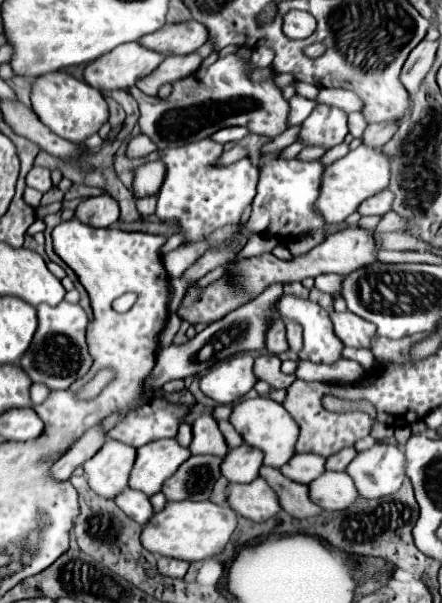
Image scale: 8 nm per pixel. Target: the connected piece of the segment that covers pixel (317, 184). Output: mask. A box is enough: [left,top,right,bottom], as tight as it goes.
[247,154,325,238]

